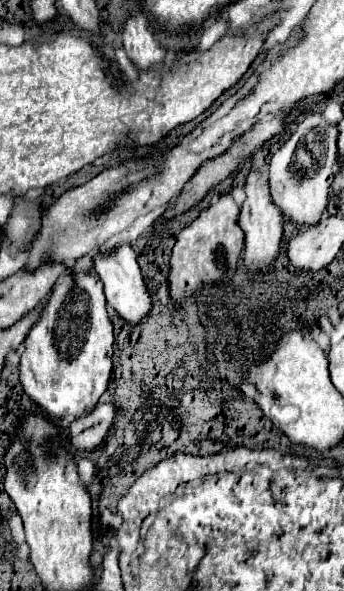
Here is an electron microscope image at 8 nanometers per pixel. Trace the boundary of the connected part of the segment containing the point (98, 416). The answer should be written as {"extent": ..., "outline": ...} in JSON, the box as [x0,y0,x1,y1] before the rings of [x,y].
{"extent":[68,404,116,450],"outline":[[[98,404],[92,410],[92,414],[70,424],[70,438],[68,438],[70,444],[76,450],[98,448],[106,440],[114,424],[114,414],[116,414],[116,408],[112,404]]]}

